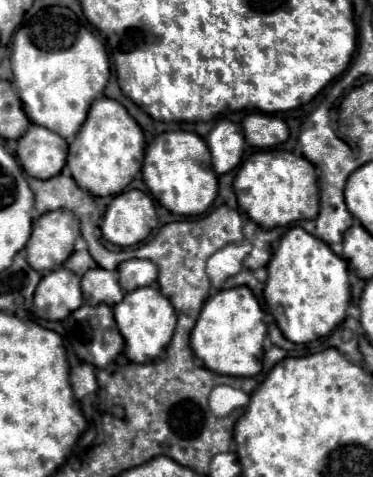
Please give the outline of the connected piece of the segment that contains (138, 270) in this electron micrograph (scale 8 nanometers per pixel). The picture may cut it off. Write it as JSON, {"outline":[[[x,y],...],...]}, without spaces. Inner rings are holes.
{"outline":[[[130,259],[120,263],[118,275],[120,275],[120,287],[124,291],[136,291],[140,287],[152,285],[158,279],[158,269],[156,265],[152,265],[152,261]]]}

